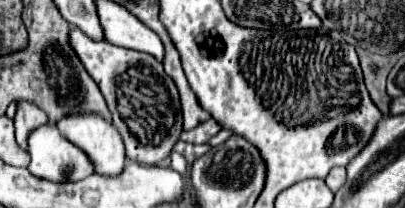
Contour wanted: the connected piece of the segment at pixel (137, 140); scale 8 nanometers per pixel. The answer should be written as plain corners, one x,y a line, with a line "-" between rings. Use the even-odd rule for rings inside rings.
76,27
70,31
70,43
106,99
112,123
122,135
126,157
142,165
156,165
166,159
180,139
182,113
176,85
166,77
162,63
148,53
114,47
108,41
92,41

